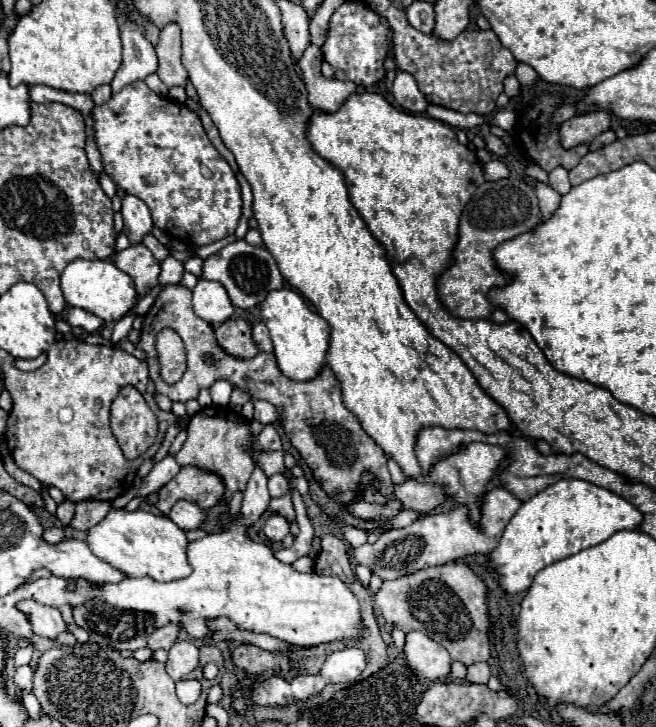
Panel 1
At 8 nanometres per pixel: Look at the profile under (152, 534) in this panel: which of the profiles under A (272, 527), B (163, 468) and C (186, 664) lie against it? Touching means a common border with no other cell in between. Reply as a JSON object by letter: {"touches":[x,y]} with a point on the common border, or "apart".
{"A":"apart","B":{"touches":[117,509]},"C":"apart"}

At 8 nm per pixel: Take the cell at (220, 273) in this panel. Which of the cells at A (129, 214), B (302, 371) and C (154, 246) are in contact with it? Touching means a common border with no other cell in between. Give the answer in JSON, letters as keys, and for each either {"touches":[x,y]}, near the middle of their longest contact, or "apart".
{"A":"apart","B":{"touches":[269,294]},"C":"apart"}

